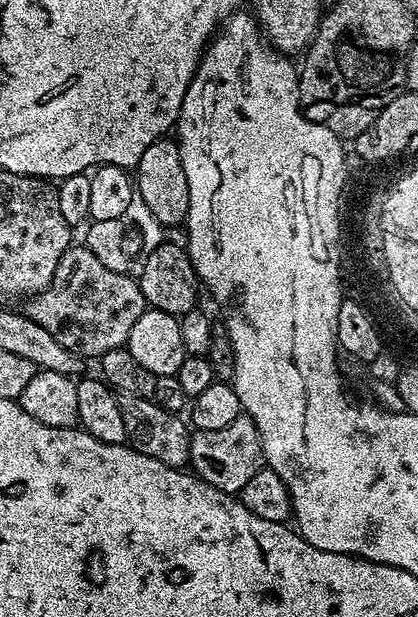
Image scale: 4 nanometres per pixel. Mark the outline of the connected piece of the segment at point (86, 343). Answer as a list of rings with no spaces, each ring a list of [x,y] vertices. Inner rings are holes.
[[[73,246],[62,254],[62,262],[58,262],[58,270],[54,270],[54,278],[46,290],[36,296],[29,296],[23,301],[22,311],[30,318],[30,322],[38,322],[42,330],[47,330],[66,350],[76,353],[81,358],[93,356],[99,358],[114,348],[123,348],[130,338],[130,330],[134,322],[142,318],[146,310],[144,295],[139,283],[131,280],[128,272],[115,272],[107,266],[102,266],[98,258],[86,246]]]

